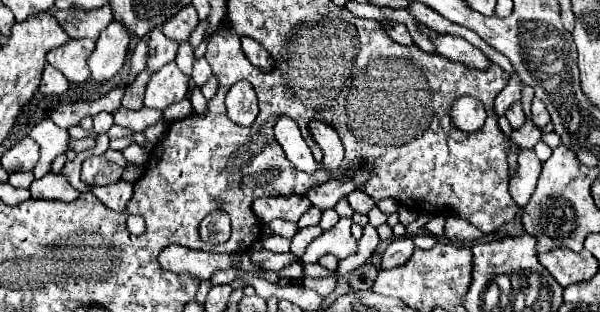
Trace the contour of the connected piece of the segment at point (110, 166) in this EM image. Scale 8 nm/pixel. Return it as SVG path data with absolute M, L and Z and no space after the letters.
M89 157L83 161L81 179L89 185L111 185L121 181L123 167L107 161L105 157Z

